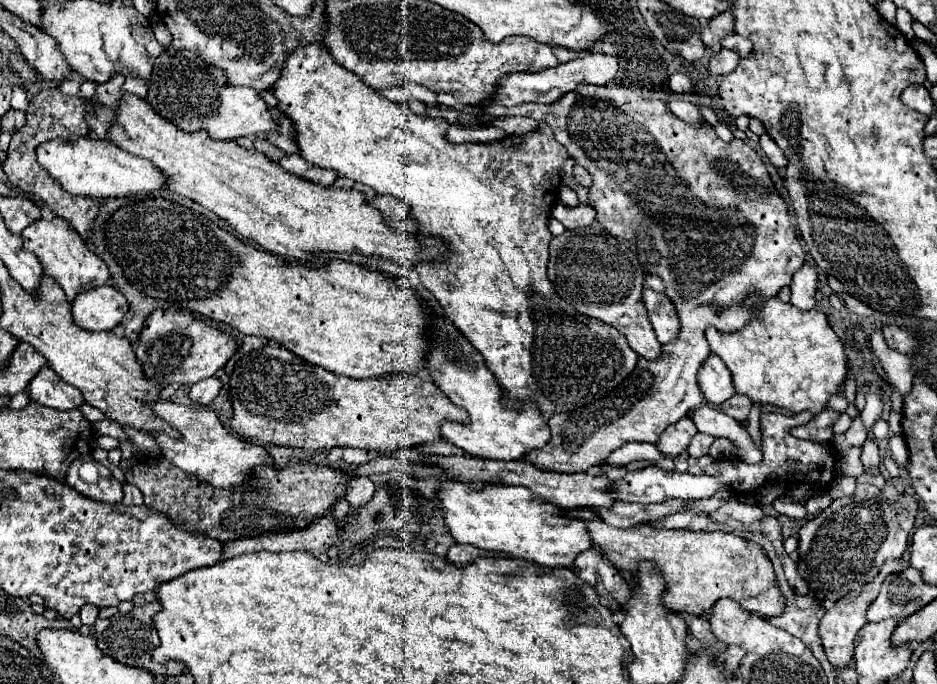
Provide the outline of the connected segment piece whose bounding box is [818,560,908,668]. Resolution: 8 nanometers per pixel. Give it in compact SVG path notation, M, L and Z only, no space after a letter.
M886 560L880 568L880 574L864 584L864 588L860 588L860 592L852 592L852 596L844 596L844 600L838 600L820 620L820 638L822 638L822 646L824 646L824 652L828 656L828 660L836 666L836 668L842 668L842 666L848 666L848 662L852 662L852 656L854 656L854 638L858 634L858 630L866 624L866 610L868 606L876 600L878 592L880 592L880 586L884 582L884 578L888 574L896 574L900 570L904 570L908 564L904 560Z

